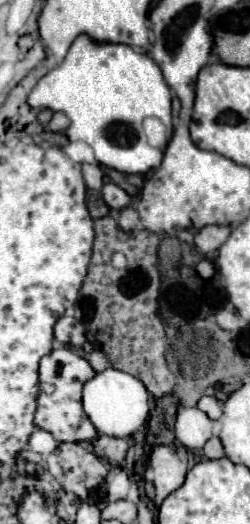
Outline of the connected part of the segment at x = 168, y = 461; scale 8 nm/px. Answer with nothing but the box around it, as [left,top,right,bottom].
[149,446,187,508]

